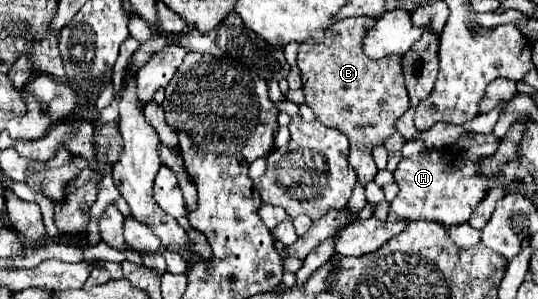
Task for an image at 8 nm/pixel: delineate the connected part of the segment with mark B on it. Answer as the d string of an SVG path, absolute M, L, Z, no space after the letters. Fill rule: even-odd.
M346 18L332 24L322 42L308 38L299 43L298 68L306 104L324 126L342 130L350 140L348 162L356 170L358 184L366 186L374 180L378 168L372 160L372 148L384 144L394 134L394 122L408 110L408 92L400 74L400 56L370 60L362 50L364 34L372 28L374 18Z

